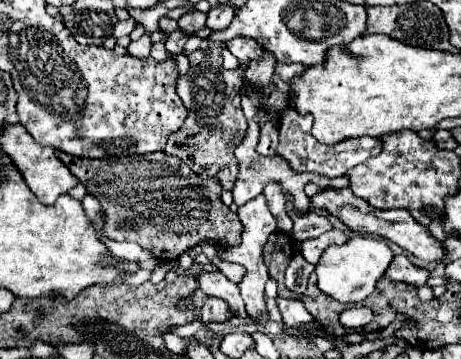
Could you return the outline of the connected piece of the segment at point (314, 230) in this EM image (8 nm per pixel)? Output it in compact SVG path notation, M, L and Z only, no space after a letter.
M286 198L286 210L294 222L294 230L292 230L292 236L294 240L298 242L304 242L304 240L310 240L314 236L320 236L328 230L332 230L332 224L328 222L326 216L320 216L316 212L308 212L308 214L296 214L292 212L292 204L290 204L290 198Z

